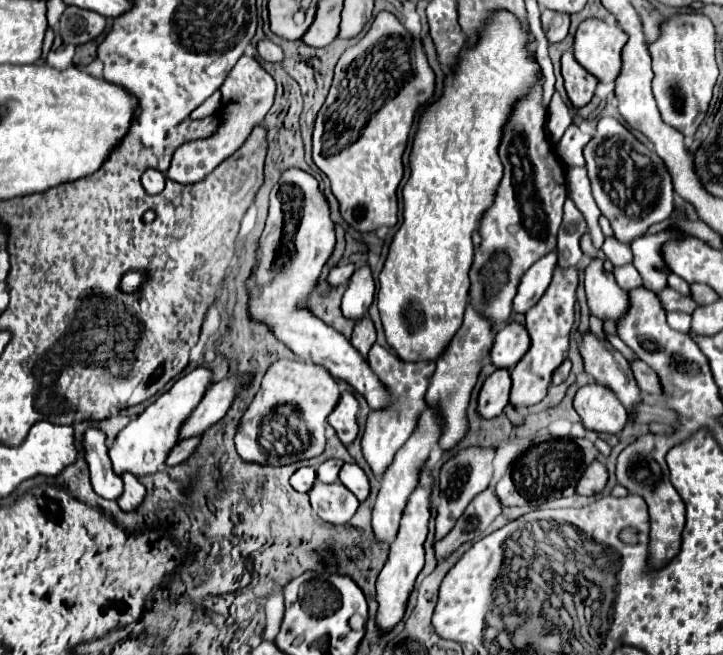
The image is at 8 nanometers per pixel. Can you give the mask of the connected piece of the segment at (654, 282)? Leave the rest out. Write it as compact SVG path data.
M659 232L653 236L641 236L631 242L633 250L633 264L639 270L639 274L645 280L645 288L651 292L659 292L663 286L667 286L667 272L661 272L659 268L665 266L661 258L661 244L669 238L669 232Z

